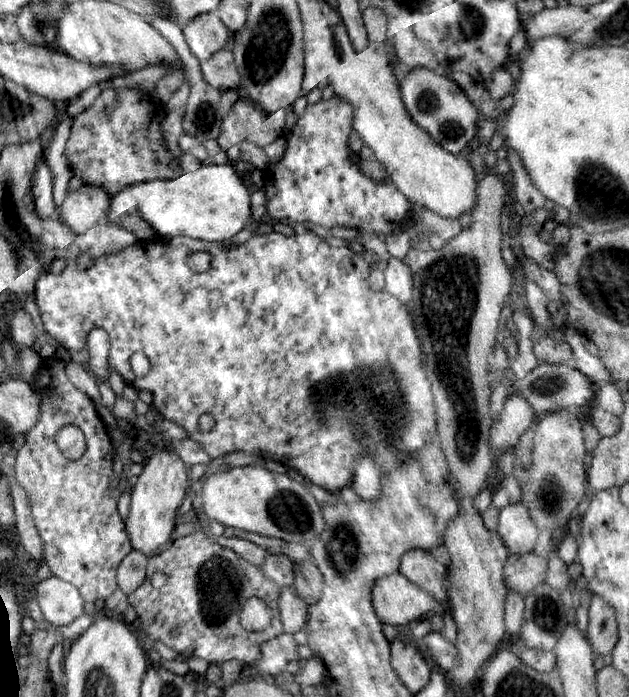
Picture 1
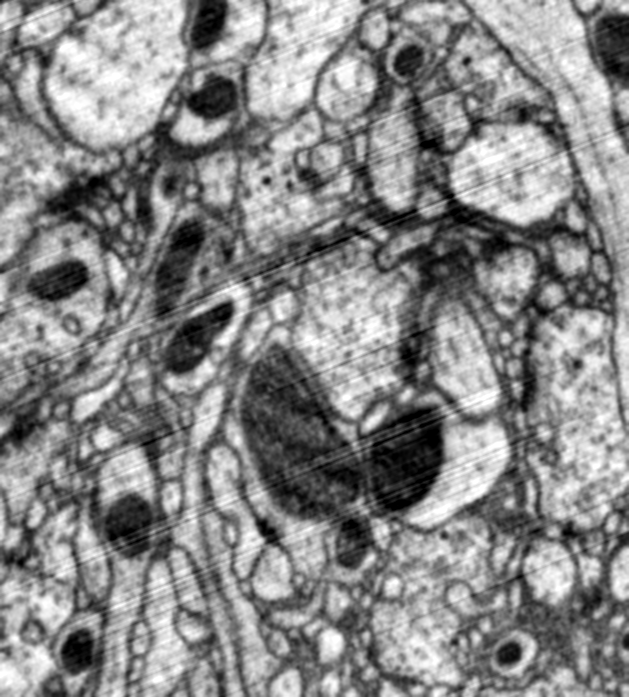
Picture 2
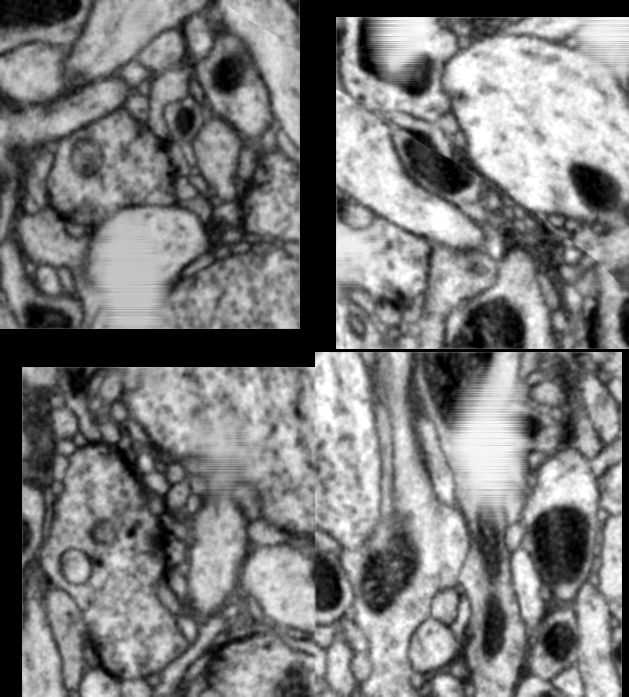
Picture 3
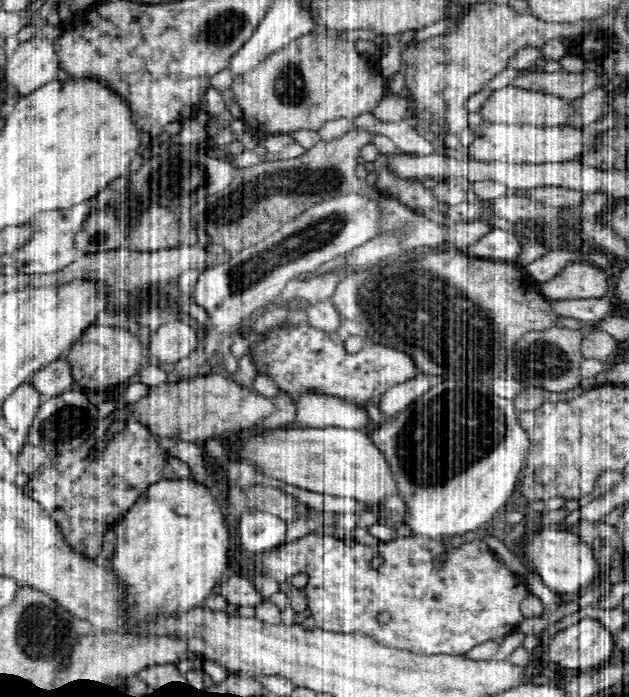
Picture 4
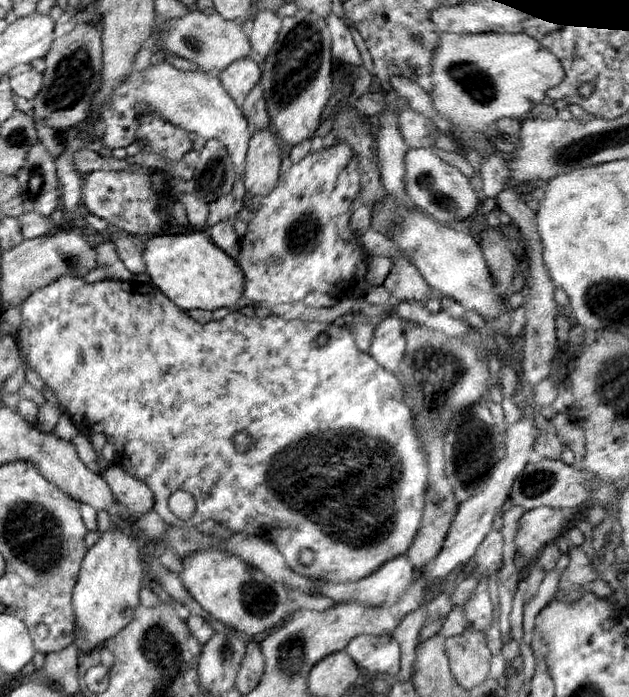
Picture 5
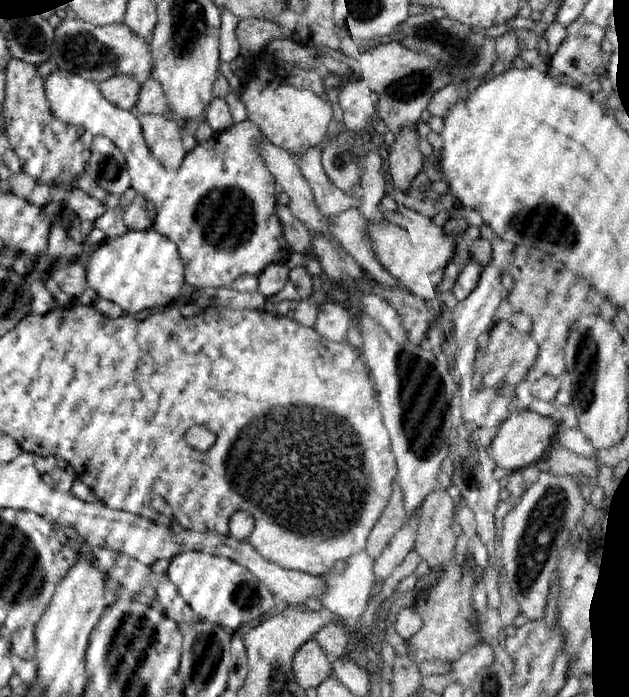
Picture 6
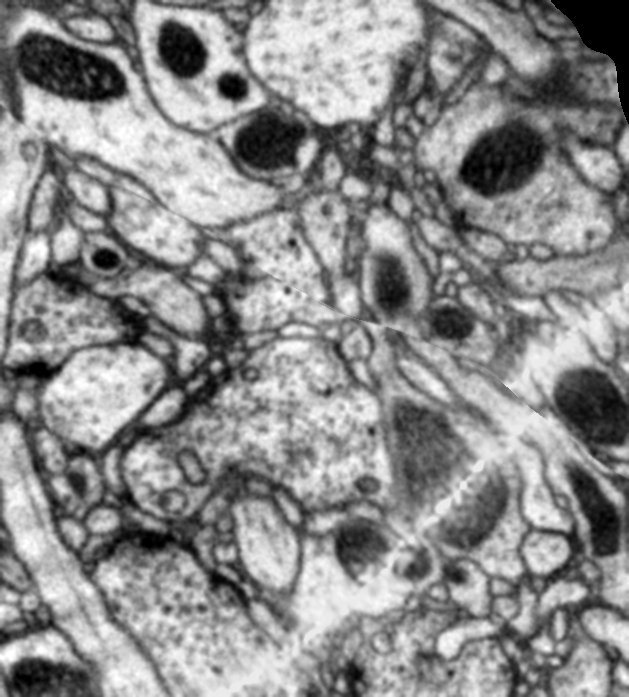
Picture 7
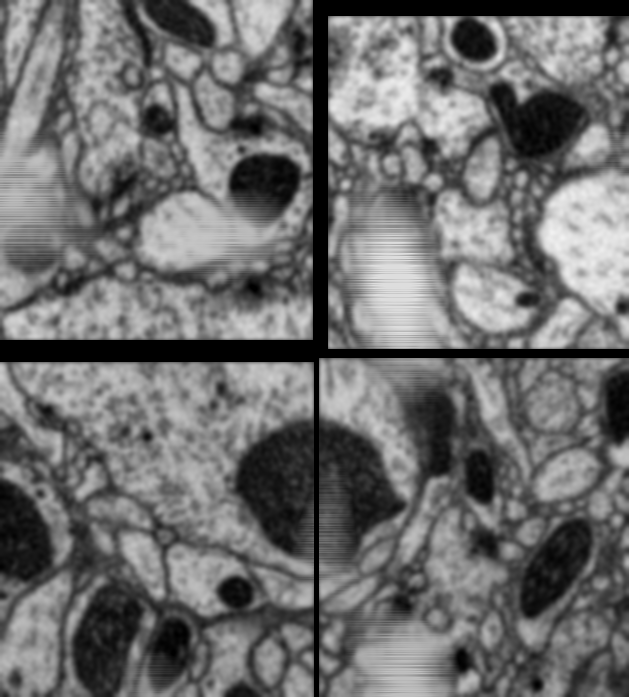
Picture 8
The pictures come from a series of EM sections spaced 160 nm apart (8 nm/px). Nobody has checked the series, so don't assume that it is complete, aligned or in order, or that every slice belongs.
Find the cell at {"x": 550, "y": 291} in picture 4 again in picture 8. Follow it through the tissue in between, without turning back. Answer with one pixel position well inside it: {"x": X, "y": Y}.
{"x": 269, "y": 660}

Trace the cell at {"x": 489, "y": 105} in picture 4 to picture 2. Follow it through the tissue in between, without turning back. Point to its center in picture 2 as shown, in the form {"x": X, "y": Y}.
{"x": 93, "y": 566}

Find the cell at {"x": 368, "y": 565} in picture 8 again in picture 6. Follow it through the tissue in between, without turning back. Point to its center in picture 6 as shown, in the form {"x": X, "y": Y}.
{"x": 393, "y": 518}

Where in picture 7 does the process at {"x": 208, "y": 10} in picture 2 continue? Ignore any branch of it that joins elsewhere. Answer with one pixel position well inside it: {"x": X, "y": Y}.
{"x": 193, "y": 63}

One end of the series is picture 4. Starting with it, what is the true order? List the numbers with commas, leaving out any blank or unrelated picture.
4, 2, 7, 3, 1, 5, 6, 8

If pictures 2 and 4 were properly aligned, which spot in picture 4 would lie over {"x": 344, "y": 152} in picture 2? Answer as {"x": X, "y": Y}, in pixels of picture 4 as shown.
{"x": 160, "y": 355}

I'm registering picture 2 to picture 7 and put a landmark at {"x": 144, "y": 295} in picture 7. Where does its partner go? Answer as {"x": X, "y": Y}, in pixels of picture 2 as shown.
{"x": 402, "y": 111}

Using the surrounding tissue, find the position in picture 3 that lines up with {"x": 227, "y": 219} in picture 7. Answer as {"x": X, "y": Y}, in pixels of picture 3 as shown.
{"x": 353, "y": 192}

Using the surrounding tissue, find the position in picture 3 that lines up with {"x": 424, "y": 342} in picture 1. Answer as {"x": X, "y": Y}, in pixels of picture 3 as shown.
{"x": 434, "y": 400}

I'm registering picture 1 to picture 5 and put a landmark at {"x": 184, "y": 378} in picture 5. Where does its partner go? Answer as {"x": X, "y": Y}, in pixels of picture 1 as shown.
{"x": 217, "y": 320}

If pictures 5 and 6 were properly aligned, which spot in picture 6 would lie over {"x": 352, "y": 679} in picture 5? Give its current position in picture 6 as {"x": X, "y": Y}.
{"x": 335, "y": 663}

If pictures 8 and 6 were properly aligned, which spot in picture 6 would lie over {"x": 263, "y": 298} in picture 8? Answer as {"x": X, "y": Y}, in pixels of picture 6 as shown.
{"x": 240, "y": 335}

